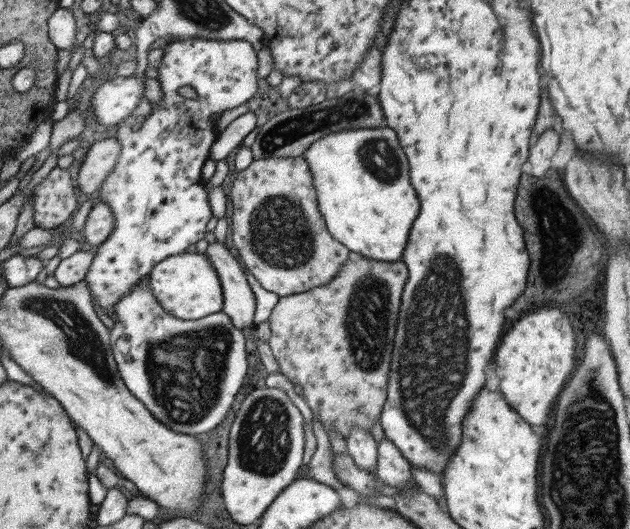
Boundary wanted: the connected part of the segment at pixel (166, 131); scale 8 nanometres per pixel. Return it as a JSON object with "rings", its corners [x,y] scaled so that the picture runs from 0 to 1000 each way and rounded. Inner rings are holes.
{"rings":[[[310,70],[310,74],[265,76],[256,81],[256,89],[259,93],[259,112],[256,112],[256,119],[252,119],[252,127],[249,127],[249,153],[252,153],[257,176],[256,189],[251,197],[240,198],[237,217],[229,227],[222,229],[224,240],[217,248],[208,246],[211,233],[216,233],[214,223],[210,217],[202,219],[198,227],[184,234],[186,244],[179,261],[192,272],[189,302],[186,304],[186,310],[181,312],[176,329],[165,340],[159,357],[149,369],[160,372],[163,376],[163,386],[170,386],[170,389],[176,393],[181,412],[181,433],[178,444],[173,444],[173,450],[167,452],[163,459],[148,467],[148,493],[141,497],[141,509],[138,509],[138,516],[135,516],[132,529],[138,533],[138,548],[143,554],[143,563],[151,563],[156,578],[160,580],[167,595],[176,595],[183,573],[186,573],[192,561],[197,561],[200,554],[208,550],[211,541],[214,541],[230,518],[235,518],[248,497],[252,497],[270,482],[292,476],[300,463],[306,463],[311,456],[322,452],[325,427],[337,408],[332,386],[329,386],[327,380],[327,357],[317,336],[321,312],[329,302],[332,282],[338,278],[343,259],[341,236],[338,234],[340,227],[335,225],[335,217],[338,214],[352,214],[357,206],[370,206],[370,202],[389,195],[389,191],[395,189],[395,185],[405,178],[405,170],[408,170],[408,110],[405,96],[398,93],[398,85],[389,78],[379,78],[379,74],[367,74],[367,78],[354,78],[354,74],[332,78],[332,74],[316,74],[316,70]],[[294,161],[303,164],[303,168],[311,174],[313,183],[310,183],[310,187],[298,187],[297,183],[284,180],[281,174],[284,172],[284,164],[294,164]]]}

